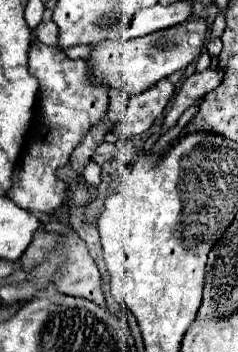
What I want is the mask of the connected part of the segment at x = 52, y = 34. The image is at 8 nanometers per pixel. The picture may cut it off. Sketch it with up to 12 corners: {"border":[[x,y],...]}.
{"border":[[42,22],[36,28],[38,40],[56,46],[58,28],[56,24]]}

